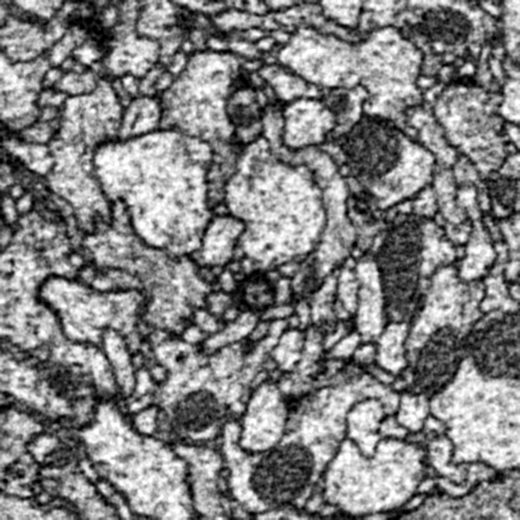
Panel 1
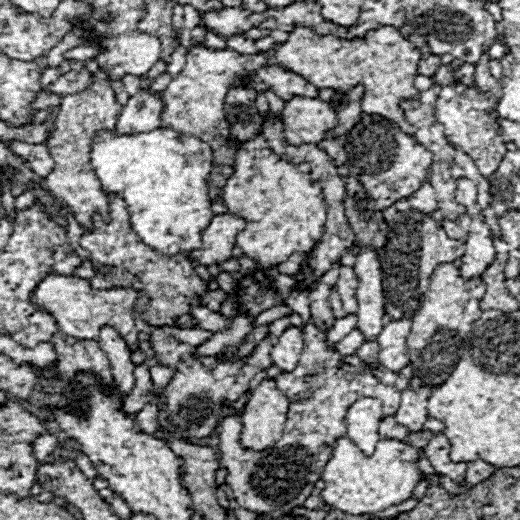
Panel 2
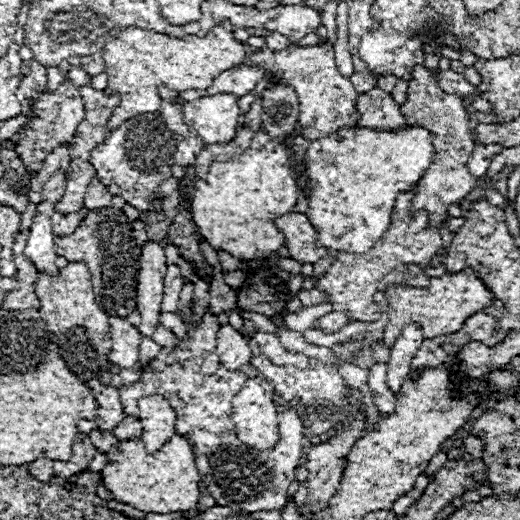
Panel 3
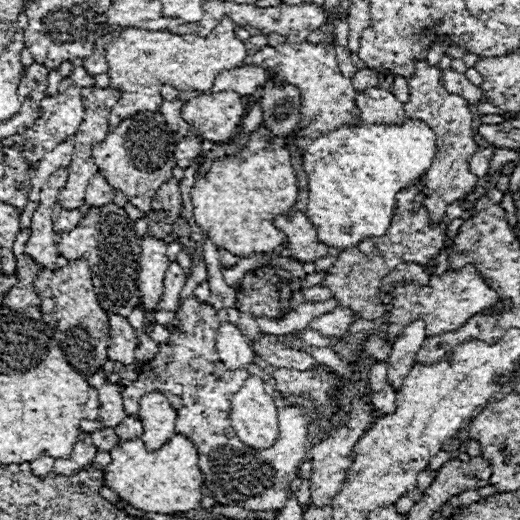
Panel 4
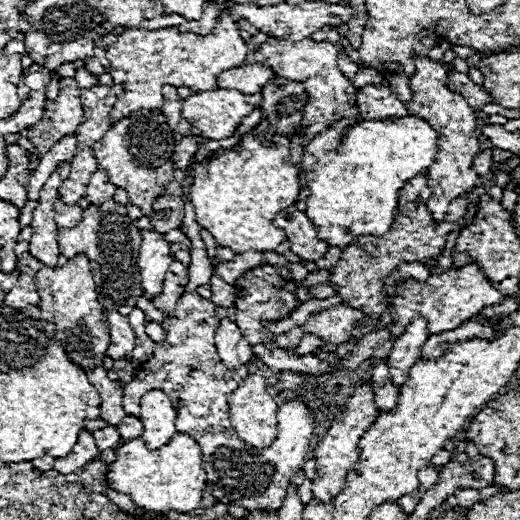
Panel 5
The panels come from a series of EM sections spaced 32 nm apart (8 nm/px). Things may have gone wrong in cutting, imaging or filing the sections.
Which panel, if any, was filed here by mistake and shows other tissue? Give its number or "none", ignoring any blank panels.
none

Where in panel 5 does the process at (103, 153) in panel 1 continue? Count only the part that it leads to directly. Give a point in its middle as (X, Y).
(354, 173)

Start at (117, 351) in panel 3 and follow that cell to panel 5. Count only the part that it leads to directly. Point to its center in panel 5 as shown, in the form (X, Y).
(123, 343)

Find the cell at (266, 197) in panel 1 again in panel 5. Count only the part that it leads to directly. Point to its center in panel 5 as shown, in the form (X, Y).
(235, 197)

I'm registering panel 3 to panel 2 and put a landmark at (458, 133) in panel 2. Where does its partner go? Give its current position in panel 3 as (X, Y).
(61, 133)

